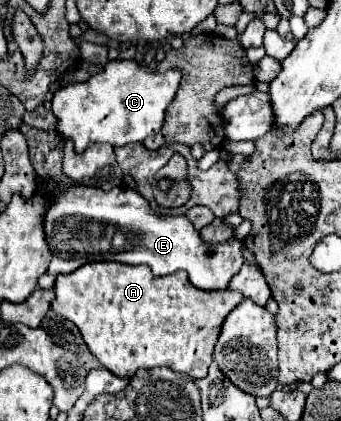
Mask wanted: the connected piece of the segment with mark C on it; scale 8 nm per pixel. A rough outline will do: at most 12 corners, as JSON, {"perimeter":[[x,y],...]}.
{"perimeter":[[110,61],[52,97],[82,153],[160,131],[180,71]]}

